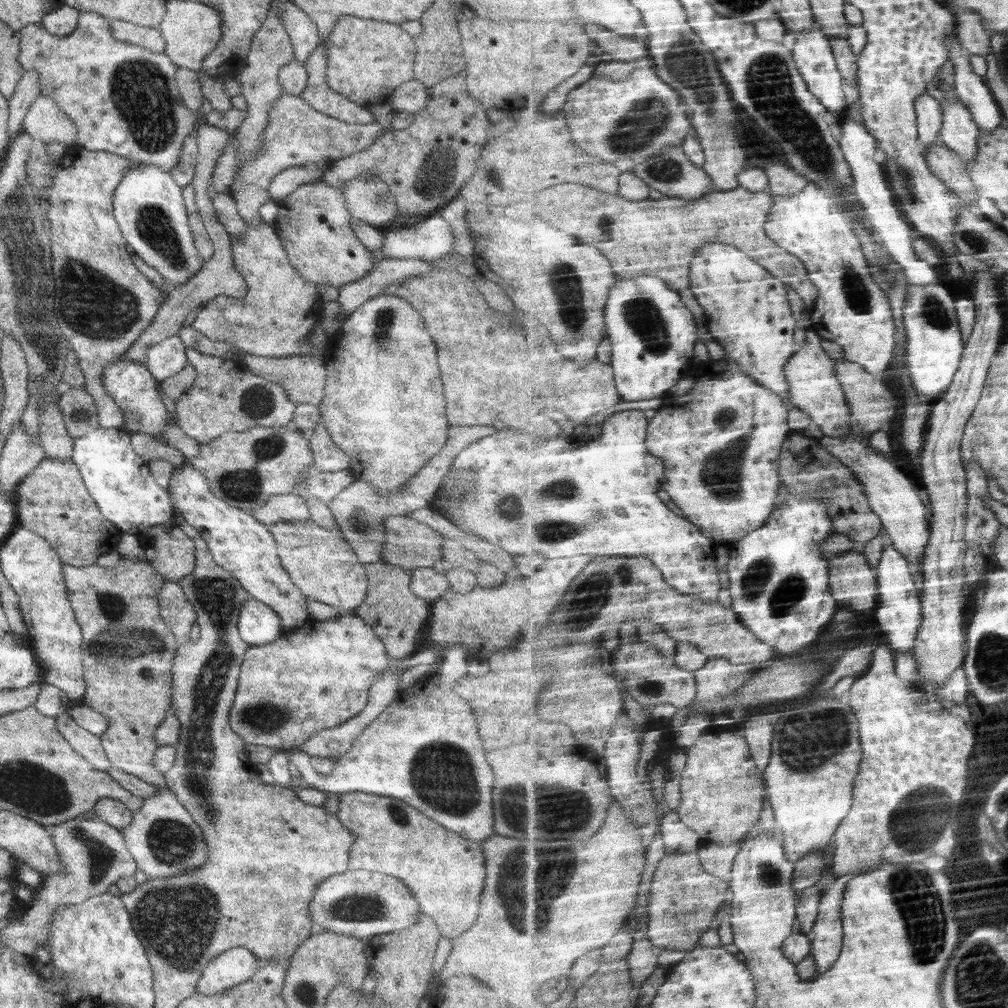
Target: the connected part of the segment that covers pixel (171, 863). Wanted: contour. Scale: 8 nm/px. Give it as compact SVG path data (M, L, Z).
M167 787L144 798L140 810L133 812L132 822L121 833L137 867L148 878L164 879L182 872L196 872L208 860L208 845L200 825Z

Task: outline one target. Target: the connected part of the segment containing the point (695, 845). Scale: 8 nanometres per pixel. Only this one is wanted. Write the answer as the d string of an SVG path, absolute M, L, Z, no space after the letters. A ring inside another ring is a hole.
M672 810L666 815L663 819L662 831L663 842L667 852L670 853L700 852L704 844L696 829L684 823L678 811Z

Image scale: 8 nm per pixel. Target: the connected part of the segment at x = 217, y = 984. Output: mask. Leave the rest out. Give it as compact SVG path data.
M232 947L210 960L210 966L202 970L196 991L214 995L232 988L252 978L260 963L261 960L247 948Z

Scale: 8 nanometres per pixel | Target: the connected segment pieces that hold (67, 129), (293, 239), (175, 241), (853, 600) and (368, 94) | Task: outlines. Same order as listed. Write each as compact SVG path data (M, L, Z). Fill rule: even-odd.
M40 93L24 115L24 132L42 143L60 142L73 147L76 128L52 97Z
M323 180L313 184L298 186L287 198L280 199L279 214L275 232L288 254L293 270L314 287L326 284L342 288L349 283L359 282L367 276L379 262L360 242L352 231L352 216L347 208L343 192L323 184Z
M138 162L134 169L125 173L116 187L113 205L114 218L119 224L124 243L162 275L166 286L178 288L201 270L205 260L198 255L194 245L182 188L174 183L168 173Z
M861 549L832 558L830 570L832 592L842 607L862 613L880 603L880 571Z
M340 15L326 35L326 84L342 96L360 105L382 104L390 100L392 92L400 84L413 79L416 46L413 36L399 24L358 18L352 15Z

